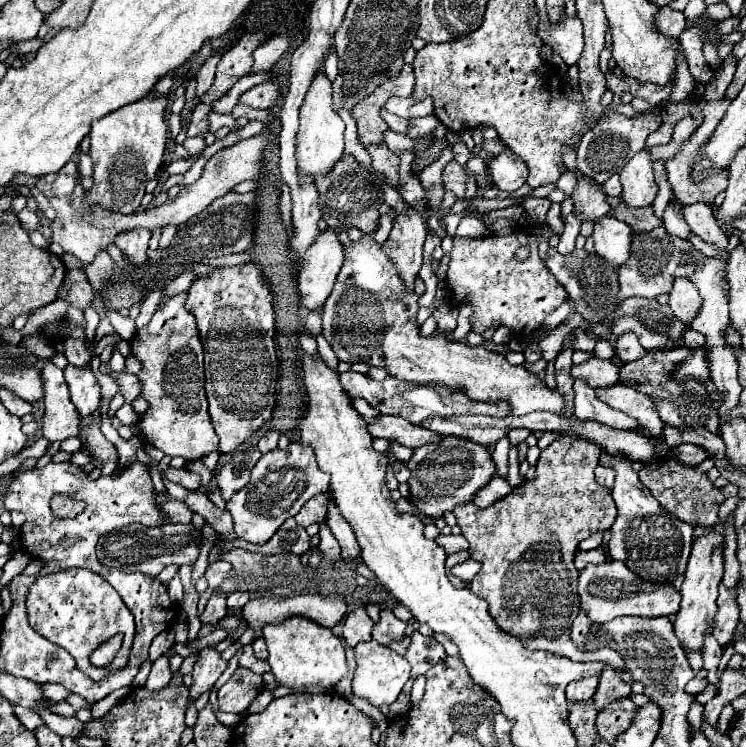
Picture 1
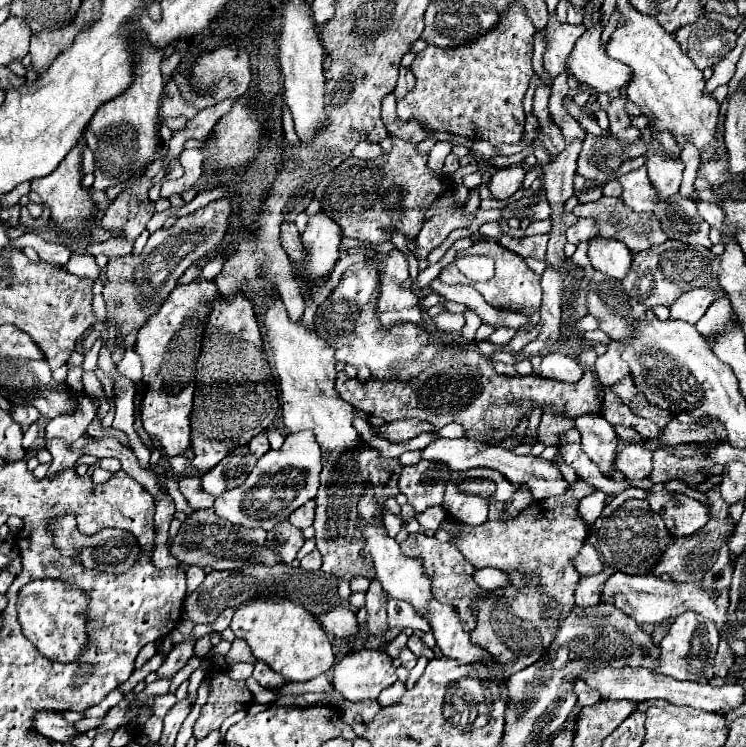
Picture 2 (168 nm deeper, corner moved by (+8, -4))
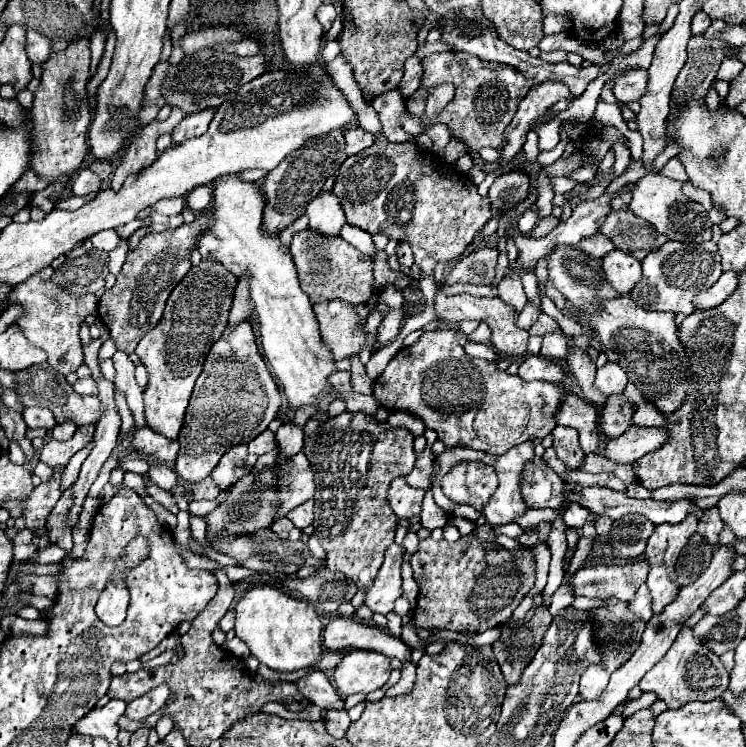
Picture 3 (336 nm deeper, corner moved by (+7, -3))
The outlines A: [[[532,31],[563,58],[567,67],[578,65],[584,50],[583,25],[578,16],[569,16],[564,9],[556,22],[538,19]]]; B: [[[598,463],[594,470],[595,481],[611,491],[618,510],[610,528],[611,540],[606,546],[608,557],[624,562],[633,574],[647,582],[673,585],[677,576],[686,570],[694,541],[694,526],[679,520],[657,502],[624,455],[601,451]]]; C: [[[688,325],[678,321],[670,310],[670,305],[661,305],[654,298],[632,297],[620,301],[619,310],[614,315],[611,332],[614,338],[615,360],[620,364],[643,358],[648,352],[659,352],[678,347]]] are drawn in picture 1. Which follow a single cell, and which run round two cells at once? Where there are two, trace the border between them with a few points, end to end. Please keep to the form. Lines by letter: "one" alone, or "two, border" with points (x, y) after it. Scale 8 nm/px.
A: one
B: two, border (599, 464), (608, 464), (614, 471), (611, 491)
C: two, border (614, 338), (624, 331), (630, 330), (636, 335), (640, 345), (647, 353)

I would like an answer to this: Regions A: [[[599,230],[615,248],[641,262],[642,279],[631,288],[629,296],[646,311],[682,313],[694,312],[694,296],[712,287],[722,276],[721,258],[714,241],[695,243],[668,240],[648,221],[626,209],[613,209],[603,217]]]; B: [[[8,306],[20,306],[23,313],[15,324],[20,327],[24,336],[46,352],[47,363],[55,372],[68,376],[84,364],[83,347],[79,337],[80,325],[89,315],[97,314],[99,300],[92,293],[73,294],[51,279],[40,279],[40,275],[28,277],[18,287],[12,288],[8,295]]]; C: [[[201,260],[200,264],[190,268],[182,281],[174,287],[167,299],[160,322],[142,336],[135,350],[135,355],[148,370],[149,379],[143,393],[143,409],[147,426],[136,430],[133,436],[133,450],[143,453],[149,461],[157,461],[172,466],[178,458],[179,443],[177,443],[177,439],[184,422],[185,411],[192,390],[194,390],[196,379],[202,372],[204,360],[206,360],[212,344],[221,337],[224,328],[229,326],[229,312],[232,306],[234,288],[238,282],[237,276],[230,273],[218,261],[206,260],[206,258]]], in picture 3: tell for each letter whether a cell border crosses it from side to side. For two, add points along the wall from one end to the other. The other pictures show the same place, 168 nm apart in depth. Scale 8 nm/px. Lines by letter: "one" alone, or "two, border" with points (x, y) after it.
A: two, border (668, 240), (652, 250), (640, 261)
B: one
C: two, border (146, 426), (159, 432), (169, 440), (176, 441)

